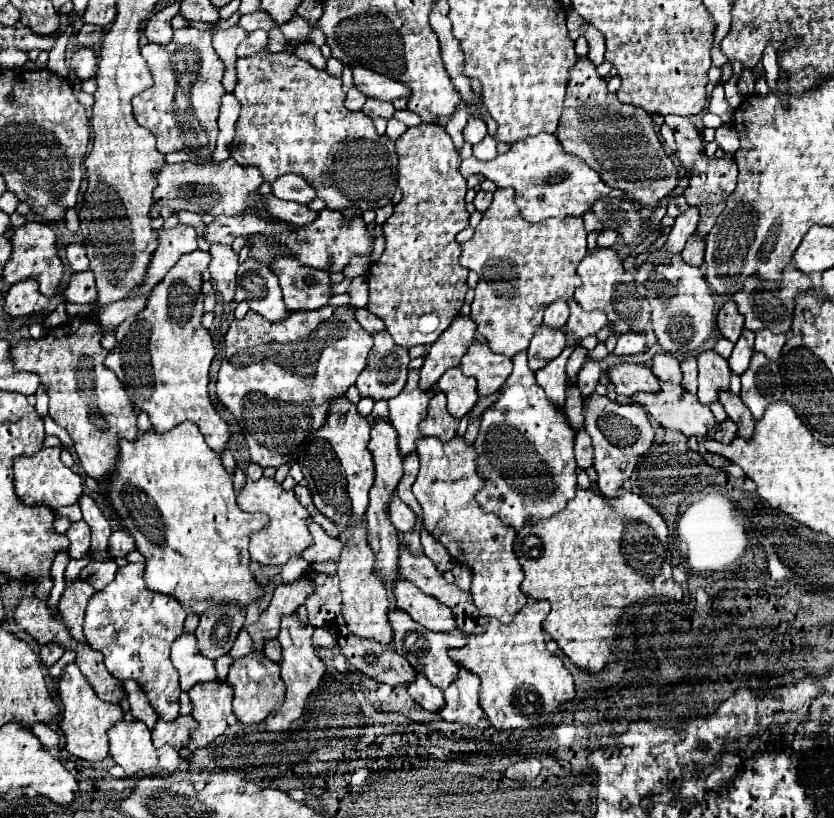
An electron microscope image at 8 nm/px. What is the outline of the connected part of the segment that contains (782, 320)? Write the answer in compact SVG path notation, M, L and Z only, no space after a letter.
M792 263L784 269L782 279L780 281L760 281L758 277L754 277L754 283L748 285L740 291L736 291L732 295L732 299L738 305L738 311L744 315L744 325L752 331L760 331L760 329L770 329L772 333L788 333L790 325L792 325L792 315L794 315L794 297L800 291L808 291L812 289L812 283L808 279L808 275L800 273L800 269L796 269Z

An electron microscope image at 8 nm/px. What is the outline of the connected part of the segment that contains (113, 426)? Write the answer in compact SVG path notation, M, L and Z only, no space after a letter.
M72 317L64 325L52 329L52 339L28 337L10 347L16 369L40 377L40 385L50 397L48 415L68 431L86 475L98 481L104 481L112 471L118 457L118 441L134 441L138 435L136 413L126 387L116 373L104 365L108 351L100 345L100 339L114 331L114 327L104 327L90 317Z

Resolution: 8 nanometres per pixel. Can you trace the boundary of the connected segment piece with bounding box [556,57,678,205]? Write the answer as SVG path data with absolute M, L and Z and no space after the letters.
M578 57L570 69L556 137L566 153L580 157L598 171L608 187L620 189L628 199L642 205L658 205L658 201L678 185L678 171L662 147L650 113L620 103L616 93L606 89L606 81L598 75L596 65L588 57Z

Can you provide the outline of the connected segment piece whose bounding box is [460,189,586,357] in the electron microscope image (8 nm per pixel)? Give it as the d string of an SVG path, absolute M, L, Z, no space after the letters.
M496 189L492 205L484 211L480 225L474 231L474 237L462 243L460 265L472 269L480 275L476 285L476 297L472 301L472 317L478 325L478 331L488 339L488 345L494 353L514 357L518 351L526 351L528 343L542 323L544 307L556 299L570 299L574 289L580 285L576 273L578 261L586 253L586 229L580 217L564 217L554 223L528 223L520 217L516 209L516 191L514 189Z

